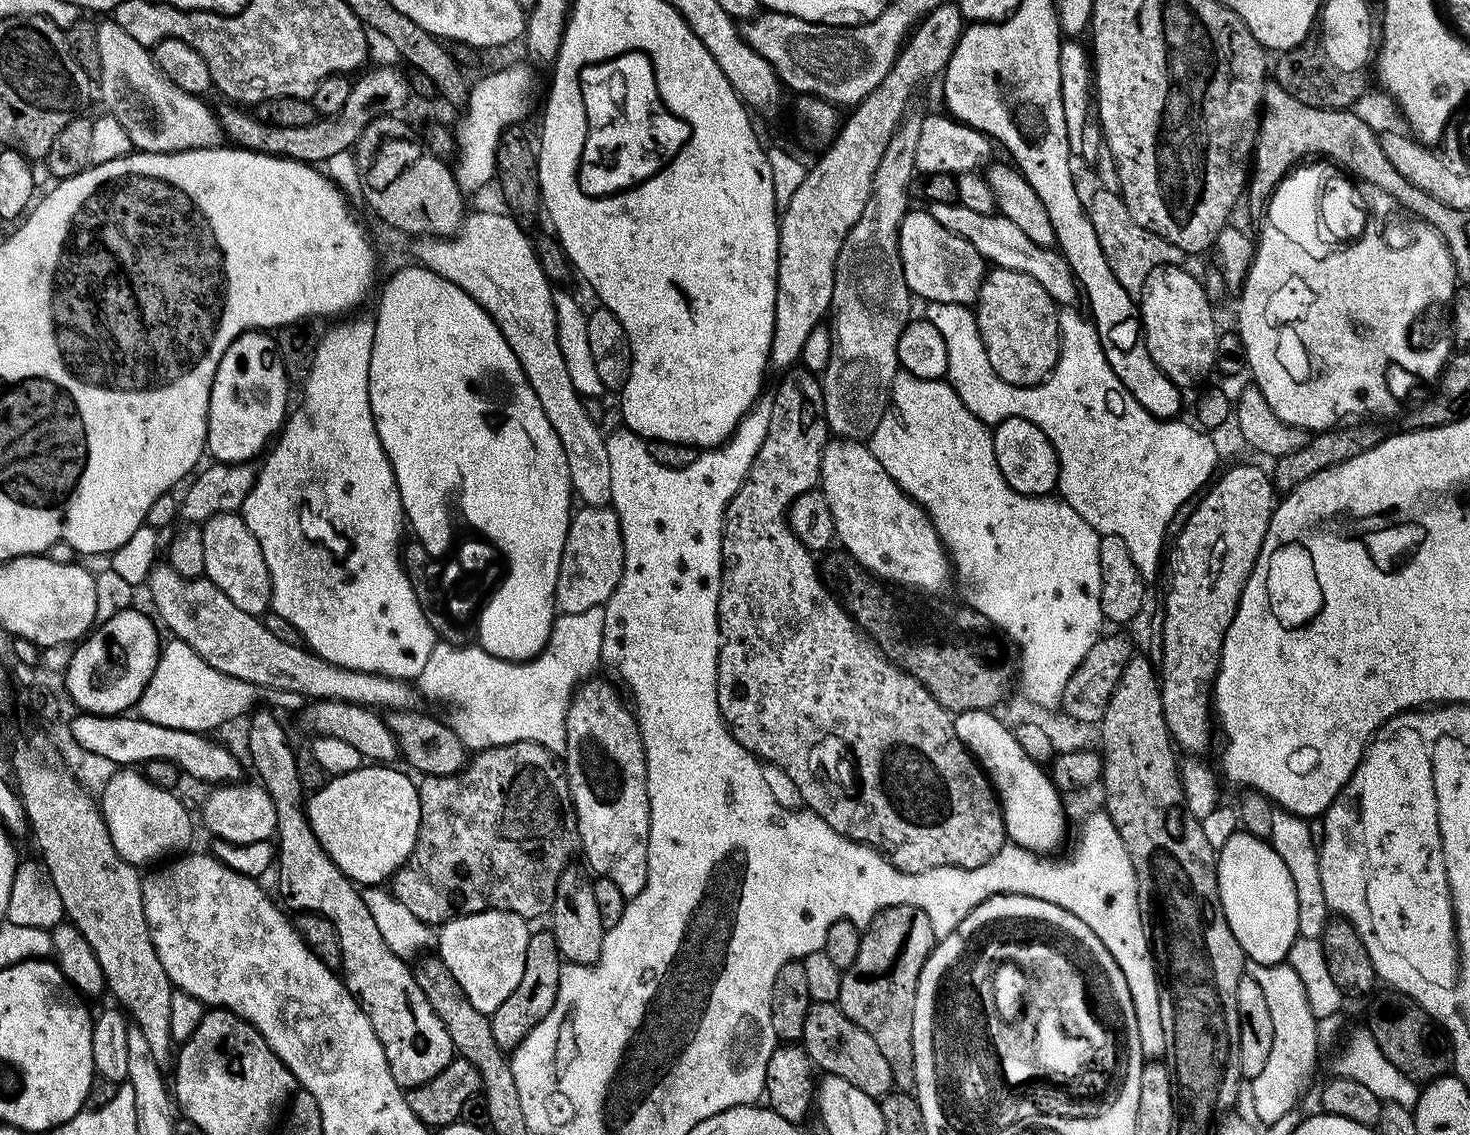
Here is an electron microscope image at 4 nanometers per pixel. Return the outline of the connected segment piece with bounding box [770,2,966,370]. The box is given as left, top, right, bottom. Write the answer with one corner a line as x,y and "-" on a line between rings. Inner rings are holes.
942,2
930,10
912,29
890,74
882,78
880,85
861,104
849,111
852,113
841,123
820,161
808,168
802,186
798,186
794,198
790,198
790,206
779,213
778,274
770,357
773,369
793,367
800,359
802,346
806,346
806,338
810,338
810,330
819,327
823,321
820,319
829,315
836,259
846,234
850,234
854,222
858,222
862,210
866,210
866,198
870,198
874,170
878,170
882,153
908,113
916,88
943,73
965,27
966,21
955,2

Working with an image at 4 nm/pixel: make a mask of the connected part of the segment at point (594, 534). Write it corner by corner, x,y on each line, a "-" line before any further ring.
580,506
568,521
568,537
562,550
562,562
556,583
556,607
563,614
582,614
582,610
599,608
614,594
624,569
622,526
611,506

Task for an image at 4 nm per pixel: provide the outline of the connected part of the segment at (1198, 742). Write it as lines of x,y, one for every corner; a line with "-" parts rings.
1236,464
1233,468
1228,468
1224,473
1222,472
1223,471
1219,473
1219,476
1221,475
1220,481
1218,481
1218,476
1215,483
1213,483
1211,487
1209,487
1207,491
1195,501
1190,518
1186,522
1186,526
1182,526
1182,534
1178,534
1174,537
1173,544
1176,545
1173,546
1172,553
1170,553
1170,548
1170,551
1166,556
1166,568
1168,564
1168,593
1162,597
1162,603
1165,610
1164,653
1158,663
1158,675
1160,678
1160,693
1162,694
1162,710
1164,711
1164,717
1166,718
1168,733
1172,736
1175,747
1184,754
1202,754
1198,752
1206,751
1212,744
1212,728
1214,732
1212,685
1216,682
1216,672
1220,668
1220,651
1224,645
1226,630
1230,630
1230,622
1238,610
1238,602
1242,598
1244,584
1248,581
1248,575
1252,572
1252,567
1258,558
1262,542
1266,538
1266,530
1268,529
1268,523
1272,517
1272,509
1274,507
1274,499
1272,500
1274,485
1271,475
1269,475
1267,471
1263,472
1263,470
1256,464

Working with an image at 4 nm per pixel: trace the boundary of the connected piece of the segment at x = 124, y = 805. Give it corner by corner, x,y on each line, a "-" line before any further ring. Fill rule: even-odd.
134,768
117,769
110,778
98,803
107,823
107,829
110,830
111,844
124,861
143,866
174,849
178,849
178,852
189,849
186,847
191,844
194,836
192,818
185,806
174,795
176,794
171,789
154,786
143,776
143,773

